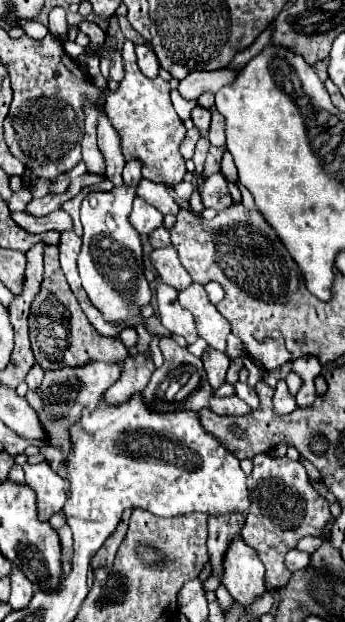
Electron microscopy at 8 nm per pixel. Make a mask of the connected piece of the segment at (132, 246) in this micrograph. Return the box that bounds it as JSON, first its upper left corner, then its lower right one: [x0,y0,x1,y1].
[77,160,153,326]

